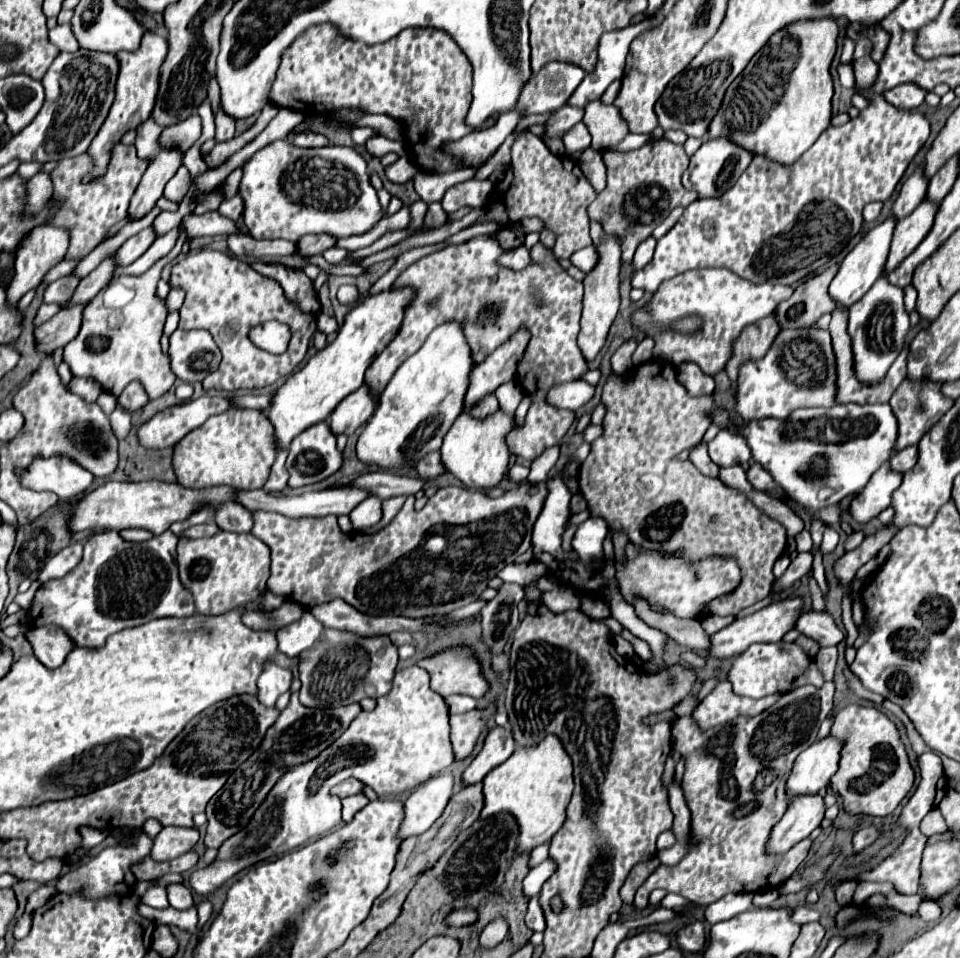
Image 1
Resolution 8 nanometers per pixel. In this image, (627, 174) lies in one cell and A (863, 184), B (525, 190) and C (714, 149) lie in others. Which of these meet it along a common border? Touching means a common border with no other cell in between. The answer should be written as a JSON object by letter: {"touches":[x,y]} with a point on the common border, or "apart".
{"A":{"touches":[691,202]},"B":{"touches":[588,206]},"C":{"touches":[683,181]}}

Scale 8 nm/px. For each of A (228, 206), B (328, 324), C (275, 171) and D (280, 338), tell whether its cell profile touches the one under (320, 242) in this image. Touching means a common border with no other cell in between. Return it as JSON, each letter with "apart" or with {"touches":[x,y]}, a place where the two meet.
{"A":"apart","B":"apart","C":{"touches":[318,234]},"D":"apart"}

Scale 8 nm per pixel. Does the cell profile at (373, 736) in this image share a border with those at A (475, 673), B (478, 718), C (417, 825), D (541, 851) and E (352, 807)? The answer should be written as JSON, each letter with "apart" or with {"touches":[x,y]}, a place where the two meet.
{"A":{"touches":[429,681]},"B":{"touches":[450,738]},"C":{"touches":[427,779]},"D":"apart","E":{"touches":[340,812]}}

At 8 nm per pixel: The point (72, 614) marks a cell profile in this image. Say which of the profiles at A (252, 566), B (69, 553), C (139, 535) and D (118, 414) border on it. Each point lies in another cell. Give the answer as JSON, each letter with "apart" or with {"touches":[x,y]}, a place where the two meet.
{"A":{"touches":[180,580]},"B":{"touches":[71,569]},"C":{"touches":[132,541]},"D":"apart"}

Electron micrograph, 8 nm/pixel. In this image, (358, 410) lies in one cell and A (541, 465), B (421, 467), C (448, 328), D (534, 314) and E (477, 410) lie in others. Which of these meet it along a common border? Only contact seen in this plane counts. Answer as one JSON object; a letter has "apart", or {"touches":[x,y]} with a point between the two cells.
{"A":"apart","B":"apart","C":{"touches":[373,411]},"D":{"touches":[371,388]},"E":"apart"}

